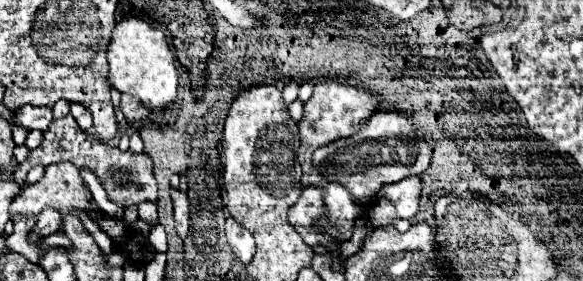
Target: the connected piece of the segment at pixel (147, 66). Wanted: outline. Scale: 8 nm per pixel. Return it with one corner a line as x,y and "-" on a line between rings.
124,17
112,31
106,55
110,65
108,81
114,89
138,97
148,109
166,107
174,101
178,91
178,73
170,45
160,29
152,29
138,17

